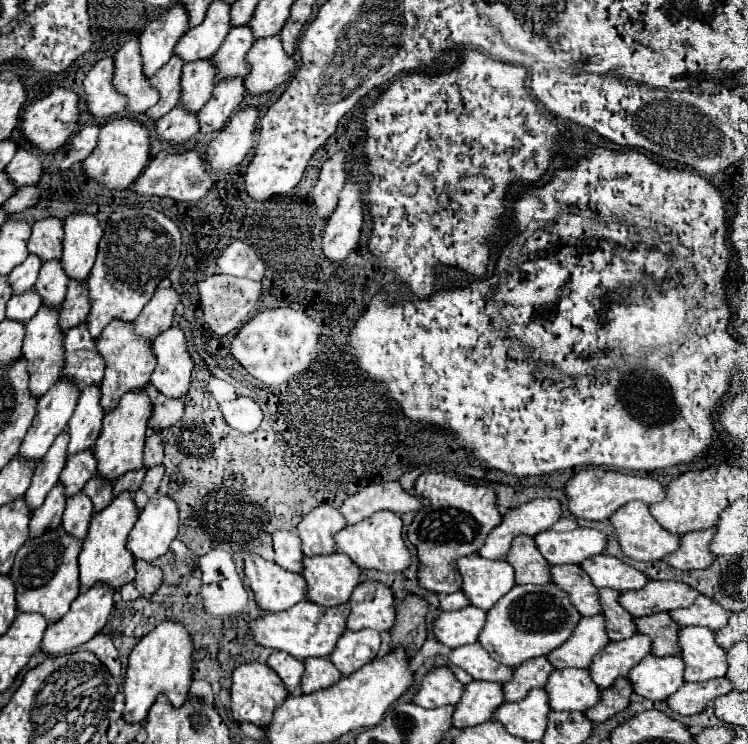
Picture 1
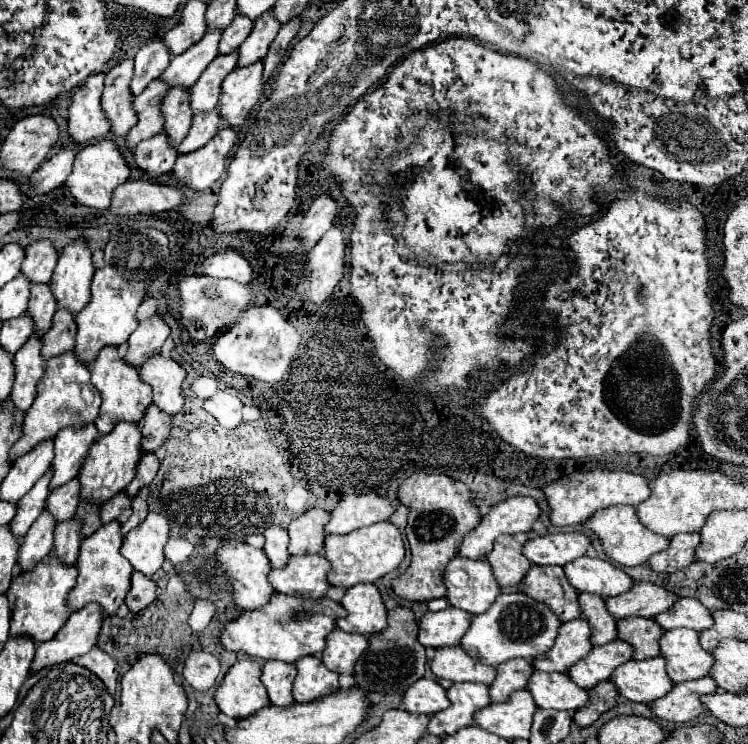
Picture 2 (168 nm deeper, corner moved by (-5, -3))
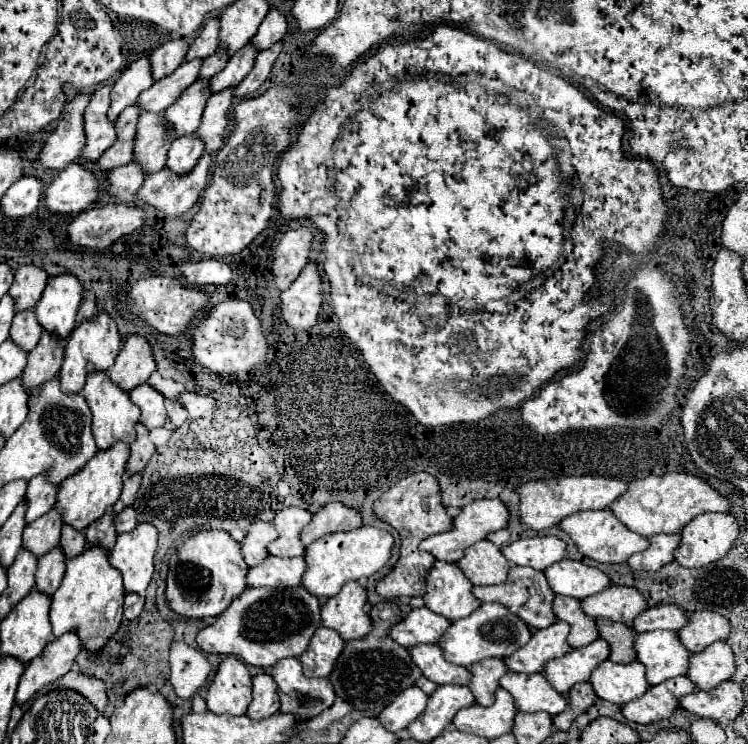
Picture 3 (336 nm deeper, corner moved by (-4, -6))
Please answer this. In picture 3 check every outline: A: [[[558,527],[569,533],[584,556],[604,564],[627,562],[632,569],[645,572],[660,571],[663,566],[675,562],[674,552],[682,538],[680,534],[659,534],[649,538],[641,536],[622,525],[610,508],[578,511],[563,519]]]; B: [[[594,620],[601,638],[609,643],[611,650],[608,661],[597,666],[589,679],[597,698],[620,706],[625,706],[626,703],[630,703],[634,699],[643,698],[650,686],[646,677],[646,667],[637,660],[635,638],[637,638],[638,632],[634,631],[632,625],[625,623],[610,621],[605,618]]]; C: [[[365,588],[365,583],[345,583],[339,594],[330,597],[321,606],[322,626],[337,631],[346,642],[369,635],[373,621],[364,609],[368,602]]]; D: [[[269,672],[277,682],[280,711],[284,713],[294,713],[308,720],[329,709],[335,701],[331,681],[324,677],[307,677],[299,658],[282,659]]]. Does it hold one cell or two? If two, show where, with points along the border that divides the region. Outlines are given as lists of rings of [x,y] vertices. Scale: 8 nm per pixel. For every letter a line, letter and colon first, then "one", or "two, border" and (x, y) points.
A: two, border (649, 538), (648, 547), (633, 553), (625, 561)
B: two, border (608, 660), (620, 663), (636, 660)
C: one
D: one

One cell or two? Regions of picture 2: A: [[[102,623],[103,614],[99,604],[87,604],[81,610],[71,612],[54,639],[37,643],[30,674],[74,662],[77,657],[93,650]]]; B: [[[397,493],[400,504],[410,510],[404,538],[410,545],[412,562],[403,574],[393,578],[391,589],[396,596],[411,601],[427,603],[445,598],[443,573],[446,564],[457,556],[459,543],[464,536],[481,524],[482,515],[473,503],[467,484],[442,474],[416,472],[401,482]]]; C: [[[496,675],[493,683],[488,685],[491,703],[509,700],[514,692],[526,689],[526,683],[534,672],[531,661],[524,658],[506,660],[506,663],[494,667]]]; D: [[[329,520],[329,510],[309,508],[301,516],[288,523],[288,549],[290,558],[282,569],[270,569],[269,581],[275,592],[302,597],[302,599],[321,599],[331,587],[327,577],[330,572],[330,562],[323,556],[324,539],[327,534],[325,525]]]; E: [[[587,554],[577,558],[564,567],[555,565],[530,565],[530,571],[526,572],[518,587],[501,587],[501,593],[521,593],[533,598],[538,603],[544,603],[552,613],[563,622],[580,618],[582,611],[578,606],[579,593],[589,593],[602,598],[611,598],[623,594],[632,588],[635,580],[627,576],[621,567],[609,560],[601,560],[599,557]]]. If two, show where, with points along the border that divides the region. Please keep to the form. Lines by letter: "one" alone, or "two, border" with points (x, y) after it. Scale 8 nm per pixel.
A: one
B: one
C: one
D: two, border (291, 555), (305, 553), (318, 553), (322, 555)
E: two, border (563, 567), (562, 571), (566, 580), (579, 592)

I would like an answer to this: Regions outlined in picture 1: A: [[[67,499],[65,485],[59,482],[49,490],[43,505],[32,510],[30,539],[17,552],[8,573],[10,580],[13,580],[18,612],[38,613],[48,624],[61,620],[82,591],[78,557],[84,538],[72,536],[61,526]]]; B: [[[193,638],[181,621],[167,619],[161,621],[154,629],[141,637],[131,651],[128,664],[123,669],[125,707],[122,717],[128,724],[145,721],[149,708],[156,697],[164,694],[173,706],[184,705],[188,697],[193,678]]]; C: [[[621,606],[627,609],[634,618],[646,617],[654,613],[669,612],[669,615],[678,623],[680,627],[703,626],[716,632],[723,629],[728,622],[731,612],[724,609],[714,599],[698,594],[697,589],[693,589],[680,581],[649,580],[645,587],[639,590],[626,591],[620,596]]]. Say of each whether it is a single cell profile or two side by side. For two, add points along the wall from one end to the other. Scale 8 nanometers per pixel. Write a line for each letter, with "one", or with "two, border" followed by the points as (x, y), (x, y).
A: two, border (60, 524), (55, 527), (49, 527), (40, 535), (30, 538)
B: one
C: two, border (700, 595), (690, 605), (673, 608), (669, 612)

